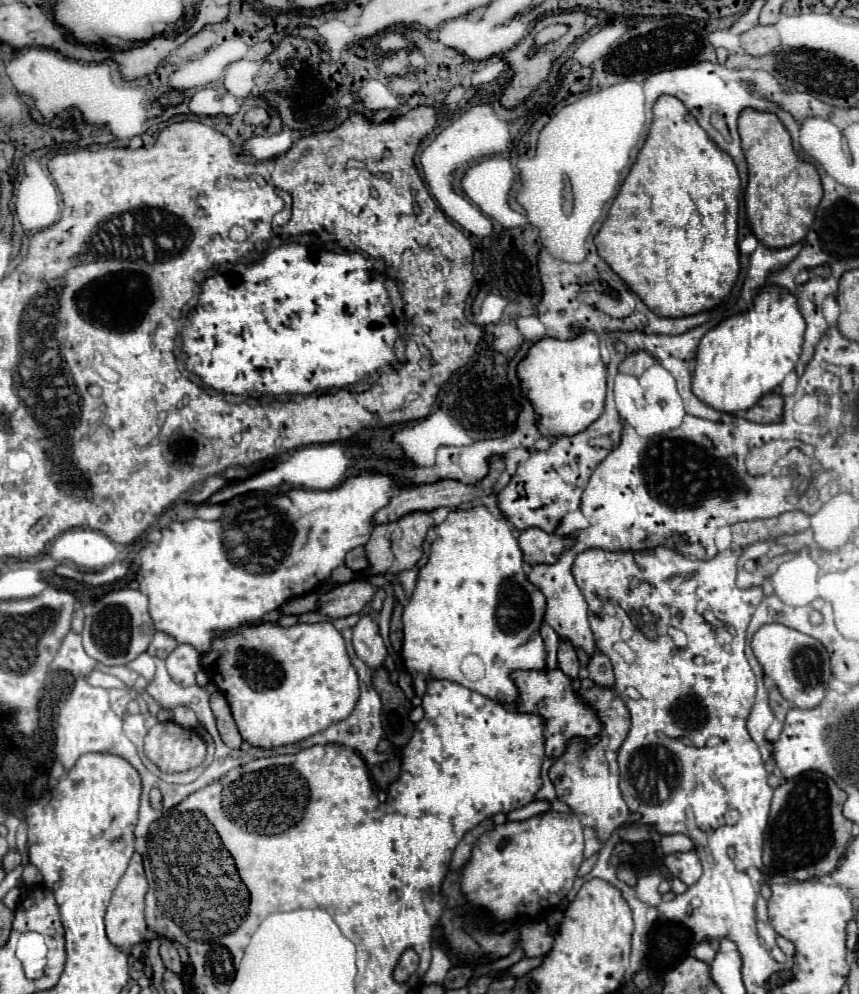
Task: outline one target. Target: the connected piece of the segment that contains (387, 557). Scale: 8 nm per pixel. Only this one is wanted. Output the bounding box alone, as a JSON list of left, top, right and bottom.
[363,512,433,576]

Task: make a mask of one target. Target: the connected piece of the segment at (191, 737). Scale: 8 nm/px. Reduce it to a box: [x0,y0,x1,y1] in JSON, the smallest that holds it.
[145,720,205,774]

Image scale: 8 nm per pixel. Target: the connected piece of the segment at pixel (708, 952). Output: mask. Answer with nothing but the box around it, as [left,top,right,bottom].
[693,940,717,962]

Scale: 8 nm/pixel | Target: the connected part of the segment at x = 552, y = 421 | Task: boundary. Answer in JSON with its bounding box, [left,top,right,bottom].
[519,332,607,436]

